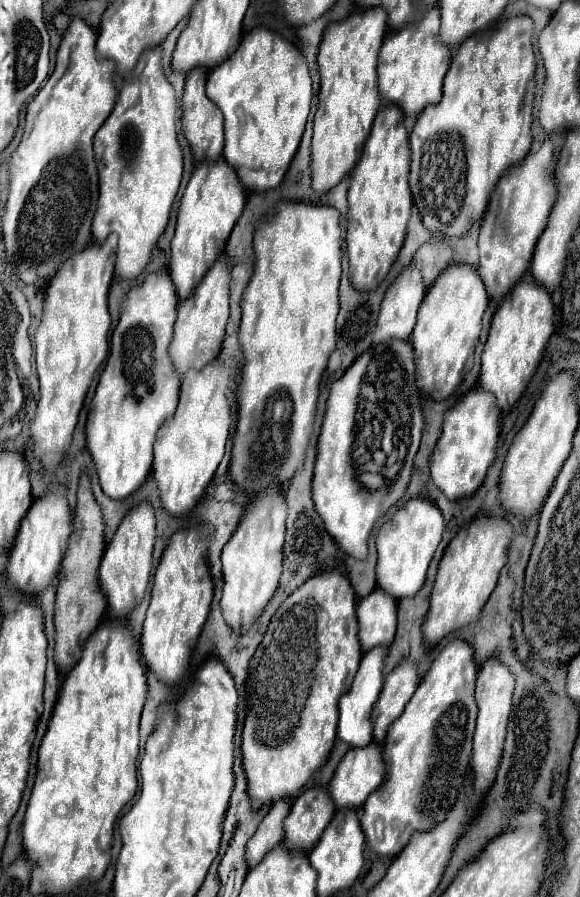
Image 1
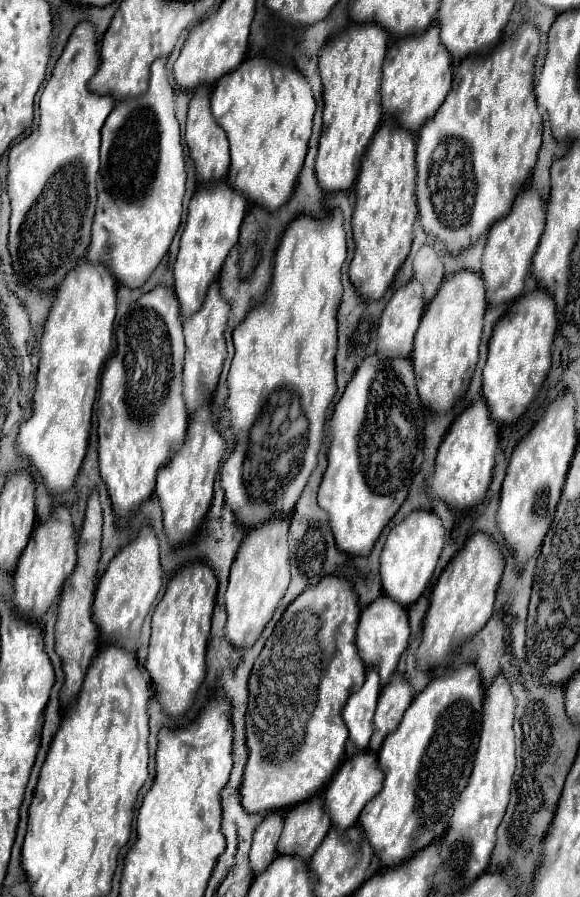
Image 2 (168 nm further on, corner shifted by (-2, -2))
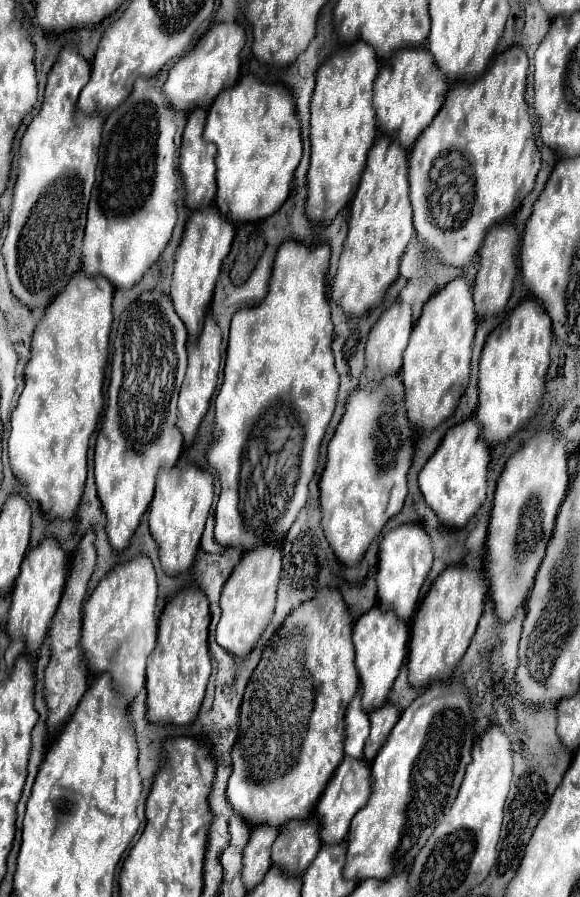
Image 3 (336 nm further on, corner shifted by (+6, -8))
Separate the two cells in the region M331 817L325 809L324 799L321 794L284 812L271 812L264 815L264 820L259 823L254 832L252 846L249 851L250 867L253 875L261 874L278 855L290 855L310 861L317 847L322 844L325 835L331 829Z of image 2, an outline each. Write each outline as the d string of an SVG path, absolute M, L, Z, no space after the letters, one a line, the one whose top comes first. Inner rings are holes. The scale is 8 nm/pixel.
M318 794L286 811L276 851L278 855L290 855L308 862L331 827L323 796Z
M284 812L268 813L264 815L264 820L257 826L249 851L253 875L265 871L278 856L276 846L283 831L284 815Z

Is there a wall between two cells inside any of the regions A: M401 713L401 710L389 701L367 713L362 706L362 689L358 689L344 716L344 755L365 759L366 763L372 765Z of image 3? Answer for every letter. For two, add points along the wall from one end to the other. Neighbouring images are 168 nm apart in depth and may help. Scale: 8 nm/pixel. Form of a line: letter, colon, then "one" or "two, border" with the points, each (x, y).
A: two, border (368, 713), (369, 731), (363, 749), (364, 758)

